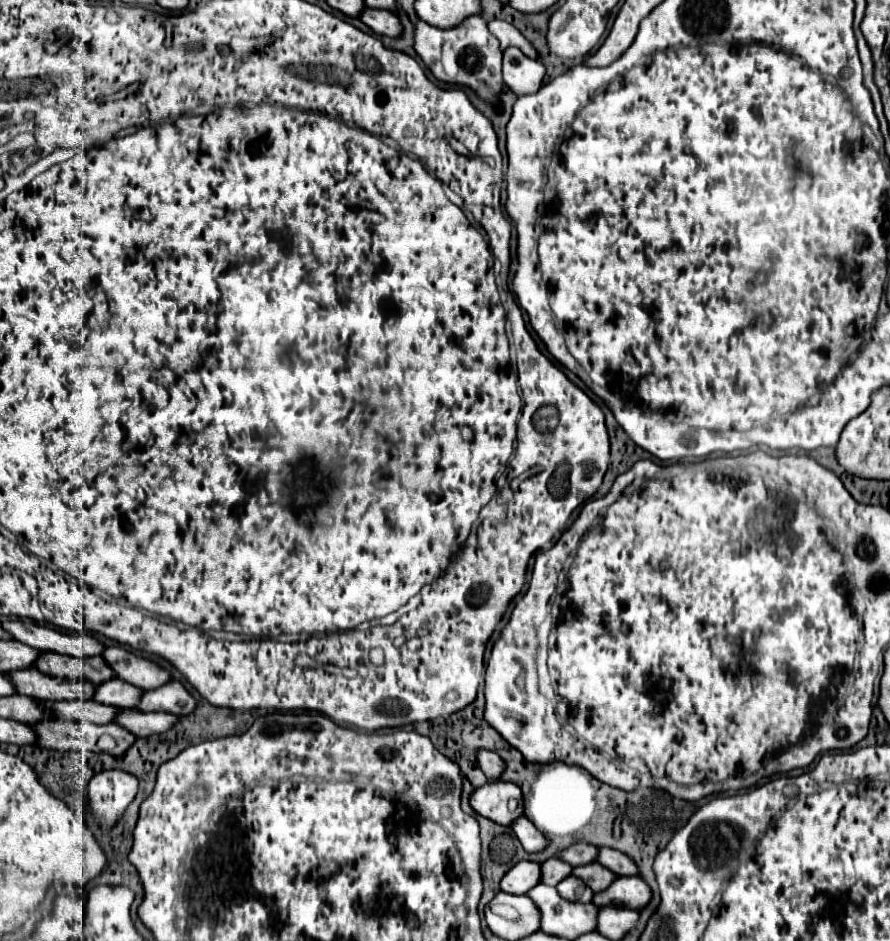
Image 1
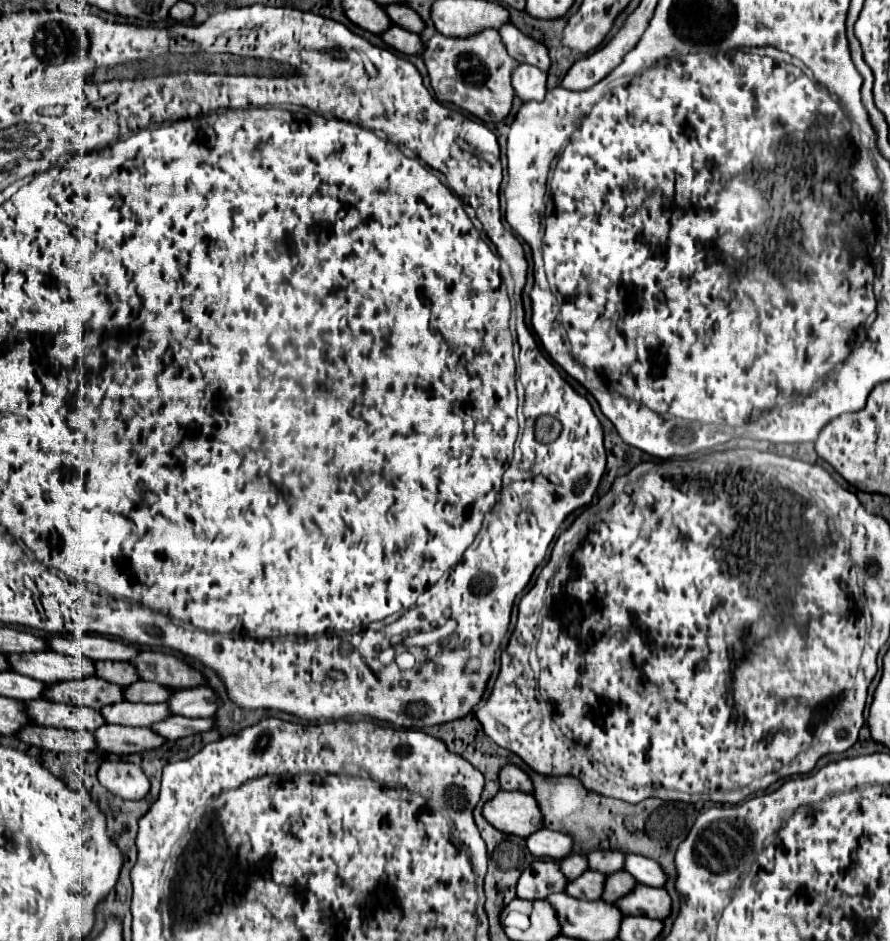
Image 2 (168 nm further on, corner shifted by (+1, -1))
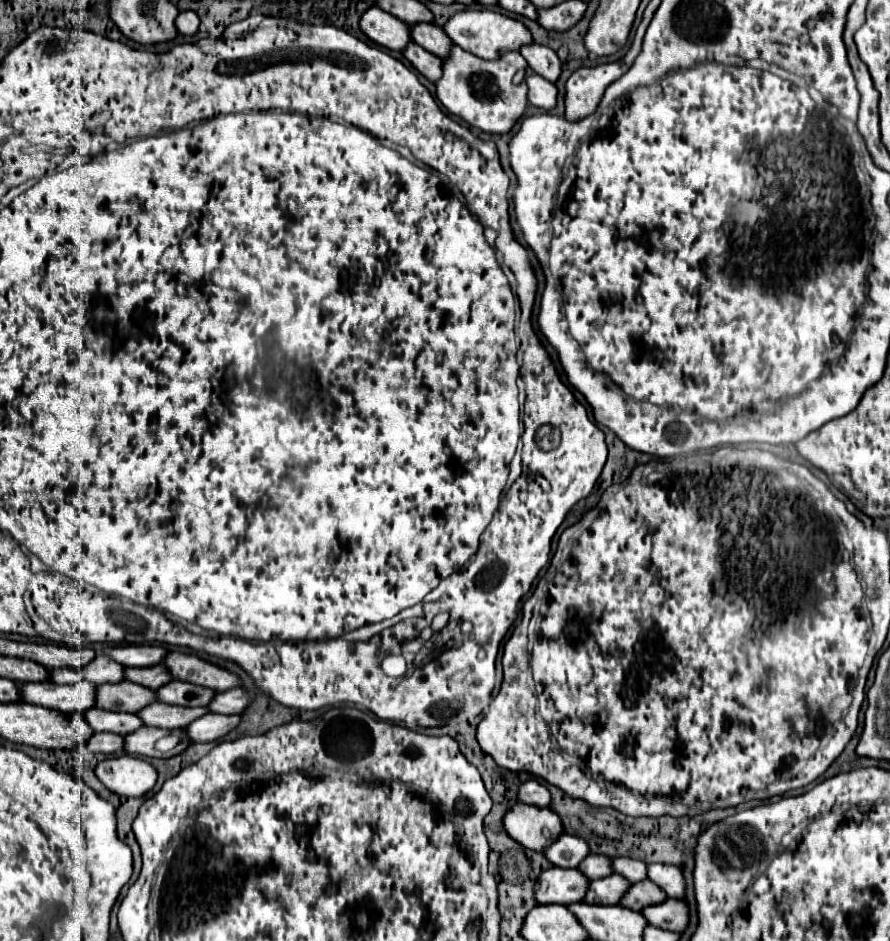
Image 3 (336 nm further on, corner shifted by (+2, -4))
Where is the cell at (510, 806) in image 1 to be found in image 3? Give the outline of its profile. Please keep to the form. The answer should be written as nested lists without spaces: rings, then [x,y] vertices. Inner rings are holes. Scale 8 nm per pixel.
[[[519,802],[505,814],[505,830],[521,846],[543,852],[563,834],[563,822],[551,808]]]

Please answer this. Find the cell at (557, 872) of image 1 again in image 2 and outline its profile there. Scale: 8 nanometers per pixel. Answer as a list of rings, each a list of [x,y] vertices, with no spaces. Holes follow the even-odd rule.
[[[568,855],[558,865],[560,865],[560,871],[566,875],[568,881],[576,879],[578,875],[582,875],[588,869],[588,863],[586,863],[584,855]]]

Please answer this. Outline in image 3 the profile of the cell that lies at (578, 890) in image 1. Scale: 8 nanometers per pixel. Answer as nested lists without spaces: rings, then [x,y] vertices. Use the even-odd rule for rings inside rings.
[[[611,874],[609,878],[591,882],[585,900],[587,900],[587,904],[615,906],[615,904],[619,904],[623,894],[629,890],[629,886],[631,886],[631,882],[627,878],[623,878],[621,874]]]

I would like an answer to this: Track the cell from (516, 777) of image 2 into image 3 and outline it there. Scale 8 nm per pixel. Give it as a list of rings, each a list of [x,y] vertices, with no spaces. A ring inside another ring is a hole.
[[[529,780],[529,782],[523,782],[523,786],[519,788],[519,800],[523,804],[531,804],[531,806],[537,806],[537,808],[549,808],[551,794],[539,782]]]

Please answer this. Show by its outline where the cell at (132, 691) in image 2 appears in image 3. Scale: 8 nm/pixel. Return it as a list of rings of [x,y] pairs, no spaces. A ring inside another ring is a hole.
[[[169,682],[167,686],[161,686],[157,690],[159,700],[167,704],[179,704],[179,706],[207,706],[215,698],[215,690],[209,690],[205,686],[197,686],[191,682]]]

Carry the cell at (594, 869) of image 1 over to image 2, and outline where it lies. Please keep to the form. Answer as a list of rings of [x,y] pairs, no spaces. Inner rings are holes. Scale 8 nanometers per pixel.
[[[626,871],[610,873],[610,875],[606,875],[602,899],[606,903],[614,903],[618,897],[626,895],[626,891],[632,891],[634,885],[636,885],[636,879],[632,879],[632,875],[628,875]]]

